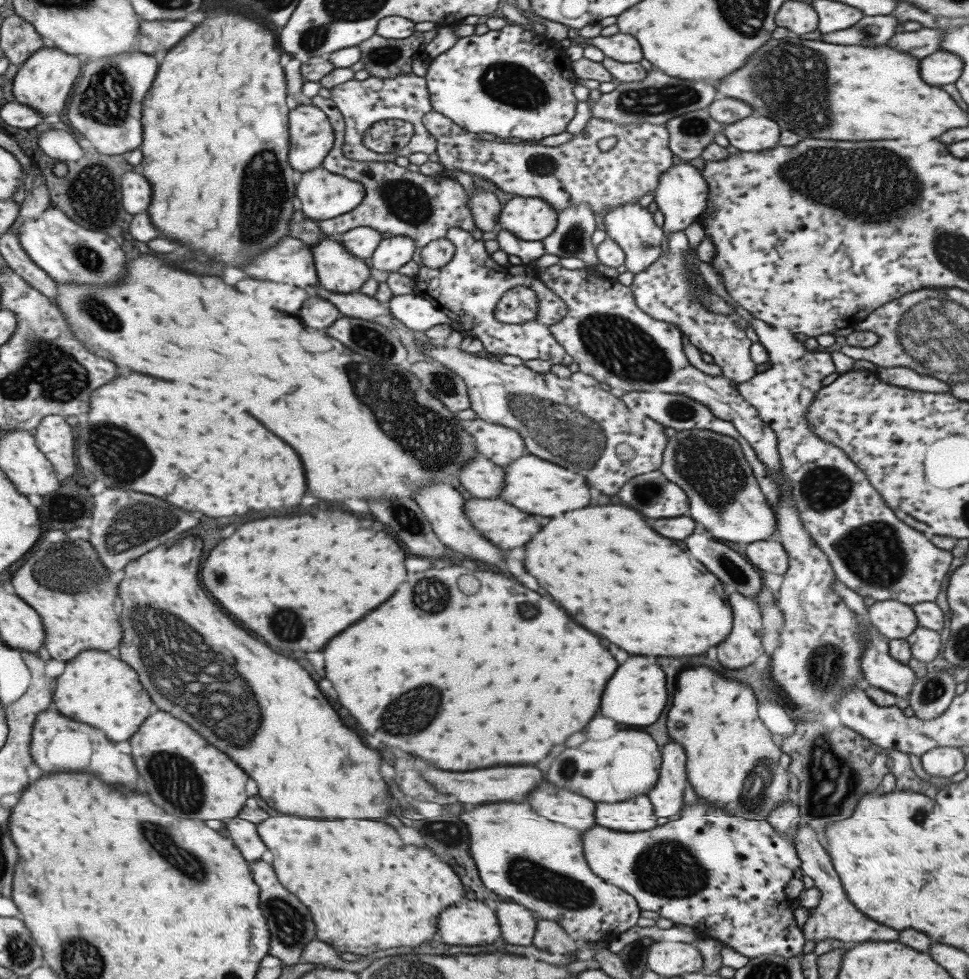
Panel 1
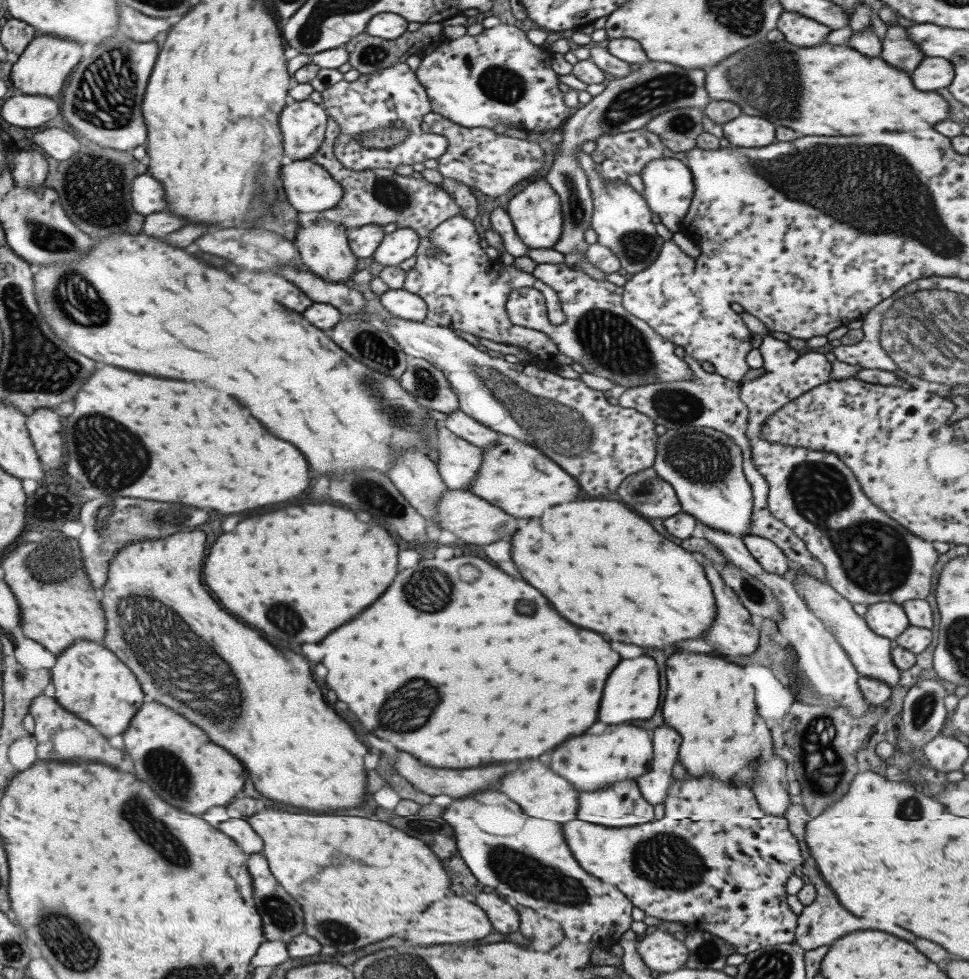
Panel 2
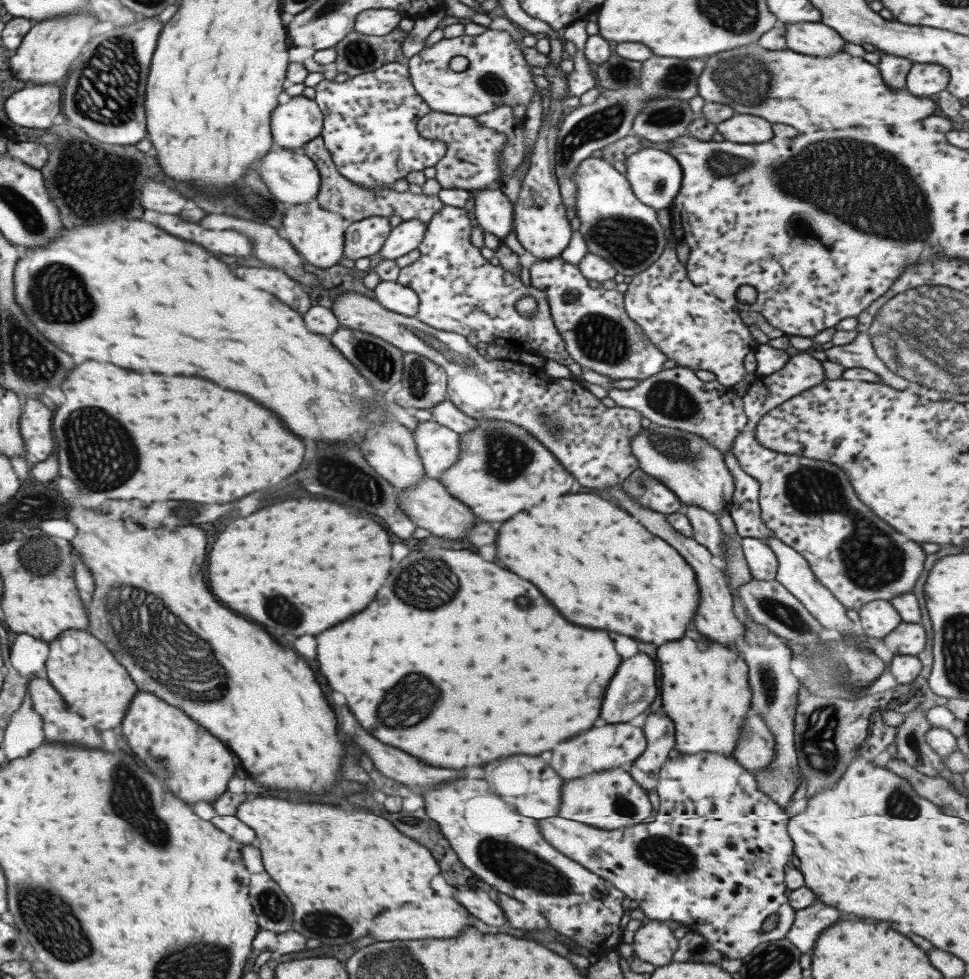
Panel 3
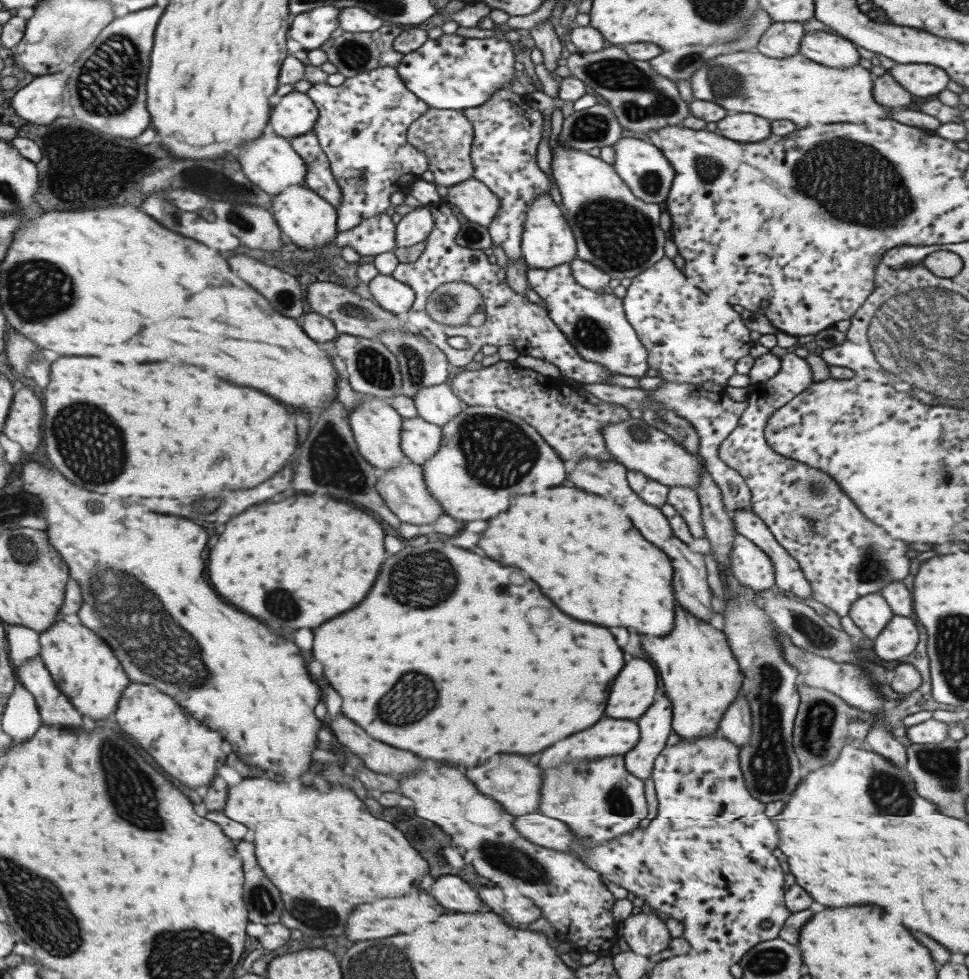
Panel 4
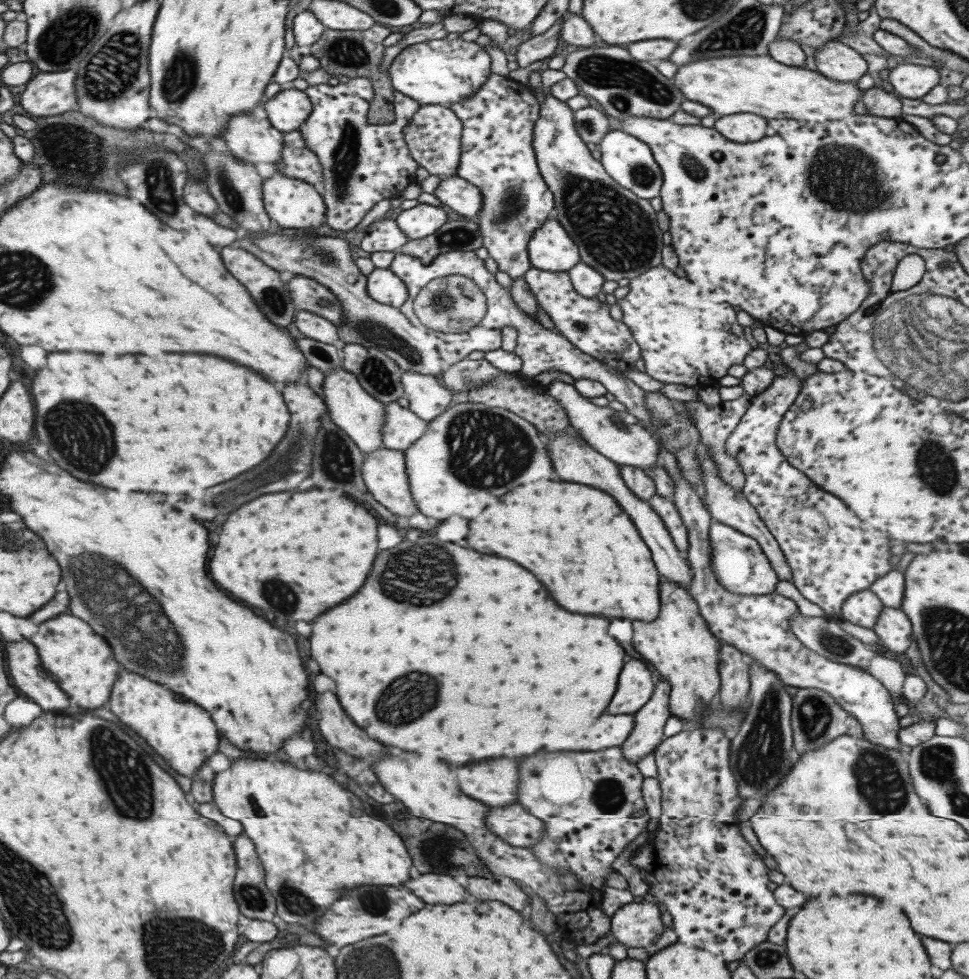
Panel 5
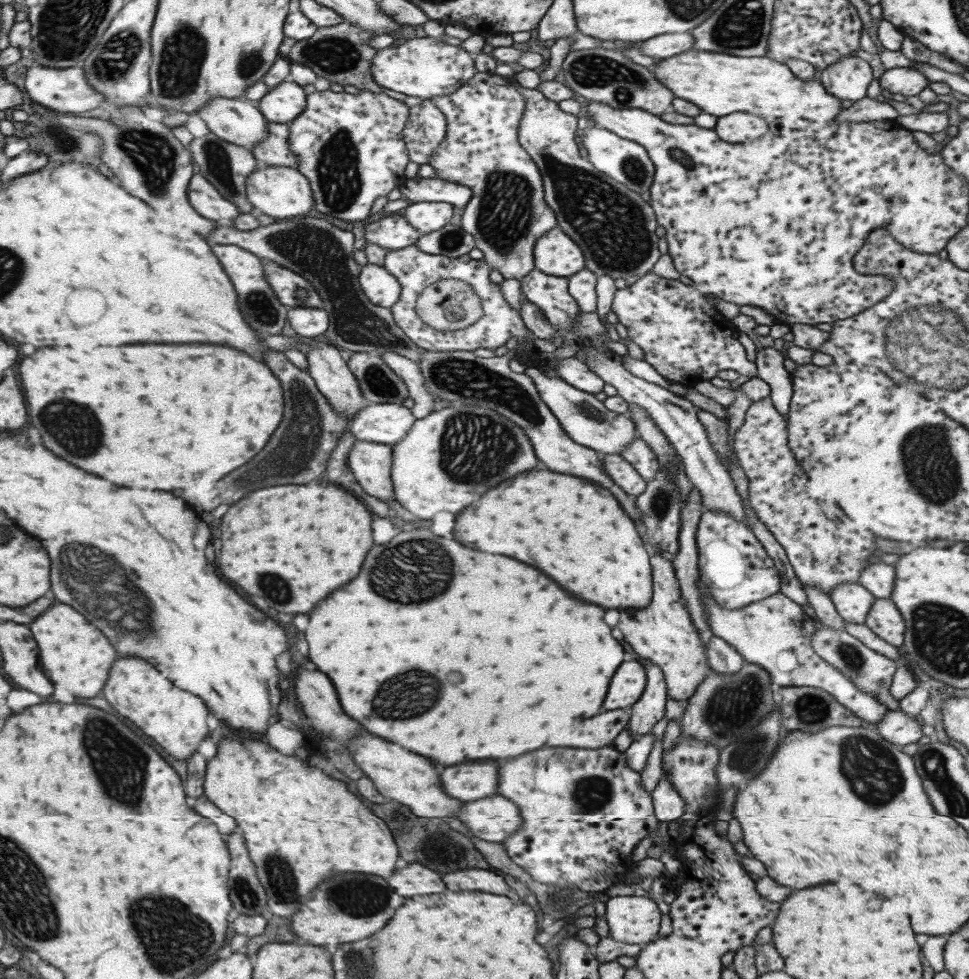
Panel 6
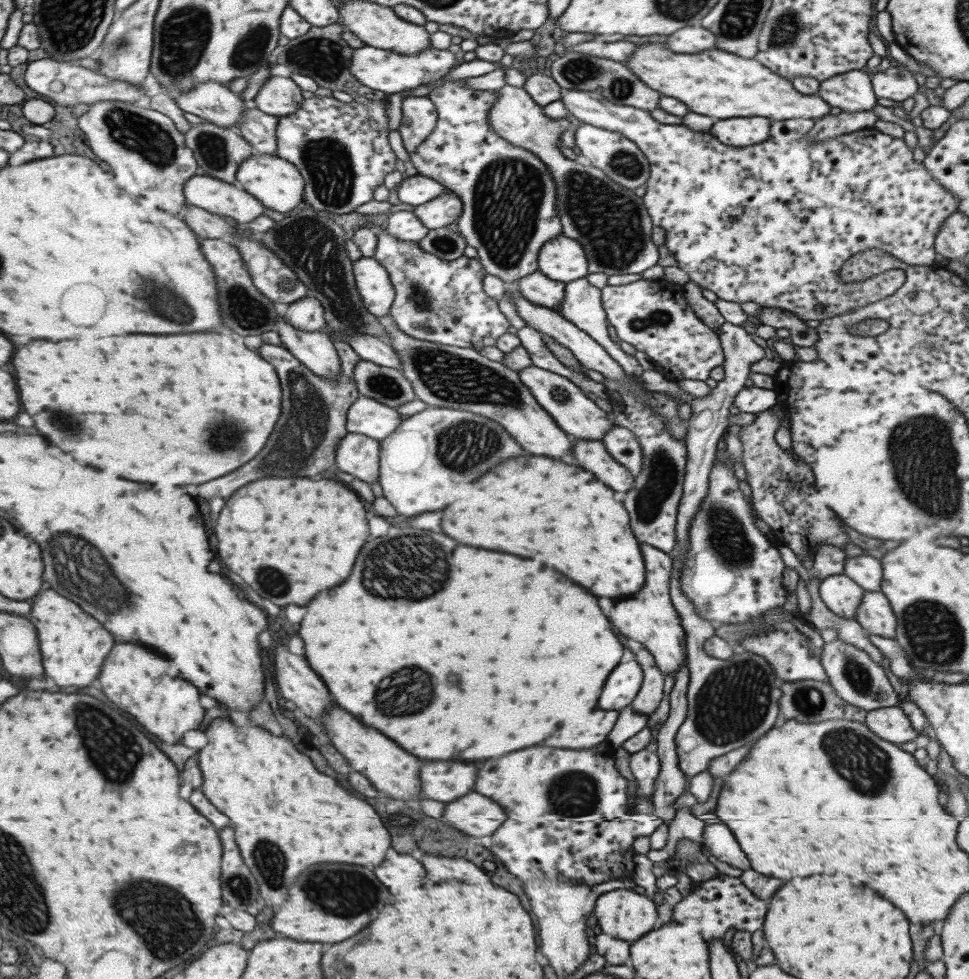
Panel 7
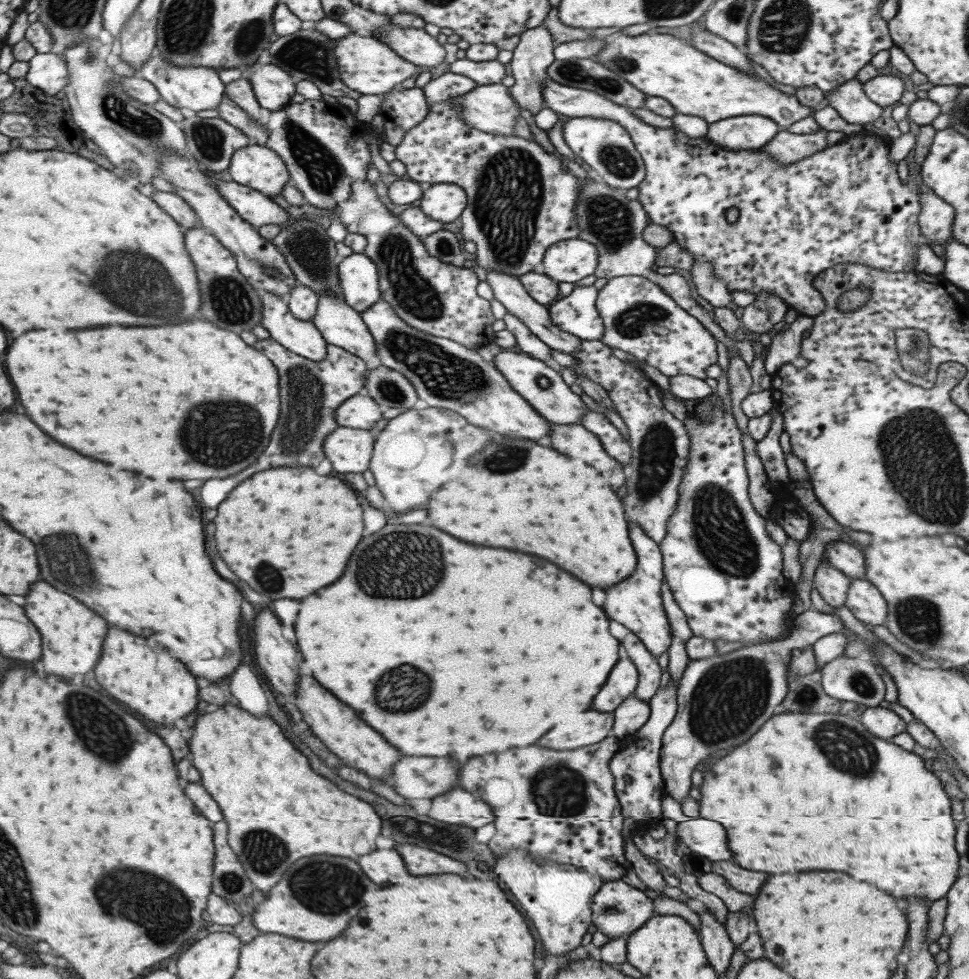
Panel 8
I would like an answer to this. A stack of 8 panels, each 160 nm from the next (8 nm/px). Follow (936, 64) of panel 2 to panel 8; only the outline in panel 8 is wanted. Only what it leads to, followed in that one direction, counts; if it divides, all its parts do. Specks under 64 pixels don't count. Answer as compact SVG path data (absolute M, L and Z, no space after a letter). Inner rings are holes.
M876 75L862 83L865 96L877 106L884 107L897 100L903 100L903 81L891 75Z

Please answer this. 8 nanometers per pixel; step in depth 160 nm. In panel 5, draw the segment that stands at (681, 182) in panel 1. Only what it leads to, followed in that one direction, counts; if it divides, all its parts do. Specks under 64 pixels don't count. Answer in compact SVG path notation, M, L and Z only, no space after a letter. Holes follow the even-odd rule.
M610 130L603 134L596 144L599 150L599 162L603 170L623 188L639 198L650 200L658 196L662 178L658 164L653 160L650 148L640 140L622 130Z

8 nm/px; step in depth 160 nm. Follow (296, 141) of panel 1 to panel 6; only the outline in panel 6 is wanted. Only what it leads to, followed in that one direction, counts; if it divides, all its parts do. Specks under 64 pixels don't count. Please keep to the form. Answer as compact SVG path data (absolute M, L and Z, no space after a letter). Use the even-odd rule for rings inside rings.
M281 81L259 101L268 122L289 124L307 106L307 96L301 85Z

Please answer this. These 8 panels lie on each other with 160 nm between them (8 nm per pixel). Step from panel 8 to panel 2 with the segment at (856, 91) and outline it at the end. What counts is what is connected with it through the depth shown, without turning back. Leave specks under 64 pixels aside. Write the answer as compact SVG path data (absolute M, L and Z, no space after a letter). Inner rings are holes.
M783 11L777 19L776 29L784 36L784 41L795 46L809 48L824 42L830 28L816 20L795 12Z

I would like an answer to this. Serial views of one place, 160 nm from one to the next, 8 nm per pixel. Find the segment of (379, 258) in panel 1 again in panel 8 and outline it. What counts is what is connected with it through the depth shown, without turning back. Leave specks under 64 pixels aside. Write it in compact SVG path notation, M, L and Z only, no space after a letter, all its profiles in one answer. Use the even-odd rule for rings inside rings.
M436 184L423 186L419 208L430 218L453 222L466 205L465 191L456 184Z

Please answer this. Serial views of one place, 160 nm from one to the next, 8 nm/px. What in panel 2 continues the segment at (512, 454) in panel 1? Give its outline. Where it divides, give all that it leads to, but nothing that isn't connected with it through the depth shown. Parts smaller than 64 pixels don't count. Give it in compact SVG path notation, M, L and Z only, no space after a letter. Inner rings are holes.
M458 408L446 413L446 418L442 424L452 433L480 449L486 449L496 443L497 432L475 422Z

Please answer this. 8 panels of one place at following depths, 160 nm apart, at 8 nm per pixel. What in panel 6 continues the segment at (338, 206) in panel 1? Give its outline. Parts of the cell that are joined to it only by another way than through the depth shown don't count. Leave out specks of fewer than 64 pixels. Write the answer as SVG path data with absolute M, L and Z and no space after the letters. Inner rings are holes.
M217 97L201 107L198 116L223 140L251 151L268 138L268 119L260 107L239 98Z

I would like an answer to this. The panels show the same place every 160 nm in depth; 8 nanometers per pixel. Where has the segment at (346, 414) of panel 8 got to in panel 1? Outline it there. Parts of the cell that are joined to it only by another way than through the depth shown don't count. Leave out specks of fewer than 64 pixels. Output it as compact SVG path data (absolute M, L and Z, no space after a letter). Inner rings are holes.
M477 452L459 469L458 480L461 488L473 498L497 499L504 483L504 472Z

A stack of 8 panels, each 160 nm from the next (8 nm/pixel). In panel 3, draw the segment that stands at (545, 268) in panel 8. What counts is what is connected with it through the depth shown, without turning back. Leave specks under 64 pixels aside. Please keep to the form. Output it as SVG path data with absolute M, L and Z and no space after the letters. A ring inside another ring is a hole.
M551 61L543 68L543 76L549 82L550 88L546 91L549 96L547 114L543 114L537 138L533 144L529 165L522 178L520 190L515 200L514 231L519 244L529 254L539 260L549 260L559 257L568 245L571 236L571 226L565 217L565 206L562 203L556 174L554 173L554 141L558 131L559 116L563 114L562 99L566 88L564 77Z

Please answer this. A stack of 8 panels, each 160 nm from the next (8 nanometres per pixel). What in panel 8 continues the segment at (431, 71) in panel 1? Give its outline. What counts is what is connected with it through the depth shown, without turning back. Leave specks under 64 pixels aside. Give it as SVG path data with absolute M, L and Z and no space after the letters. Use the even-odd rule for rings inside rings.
M355 33L334 39L334 55L341 82L361 95L386 93L399 82L403 82L405 78L410 76L416 78L421 72L428 71L403 60L385 43L373 37L359 36Z

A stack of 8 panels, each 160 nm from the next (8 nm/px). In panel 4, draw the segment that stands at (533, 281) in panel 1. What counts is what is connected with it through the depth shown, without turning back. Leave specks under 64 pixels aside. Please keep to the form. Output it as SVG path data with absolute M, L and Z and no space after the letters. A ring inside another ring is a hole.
M441 204L438 207L431 207L431 214L434 218L434 225L431 232L427 235L424 246L424 252L422 252L417 260L410 263L397 263L395 270L390 276L409 286L414 292L414 302L410 306L407 313L407 322L414 326L414 328L419 332L422 338L427 339L431 344L435 344L439 348L439 336L446 337L462 337L468 342L468 346L463 349L465 356L463 360L455 360L457 364L453 364L453 369L465 366L467 362L471 362L471 356L476 352L480 351L483 344L491 344L491 346L514 346L515 349L519 351L520 356L529 358L530 360L541 359L549 364L553 364L558 368L561 377L571 378L571 380L576 381L578 384L588 385L588 384L609 384L606 380L612 374L605 367L600 364L583 360L581 355L573 348L573 345L563 336L557 325L548 317L546 309L543 307L536 306L528 302L525 296L513 292L513 289L509 288L507 282L504 278L504 270L499 267L497 263L491 264L487 261L487 257L482 250L463 248L456 243L454 236L460 228L460 224L457 218L451 213L451 208L446 204ZM447 282L465 282L469 286L473 286L475 290L479 291L479 296L481 297L481 311L485 315L483 324L478 327L472 327L467 323L461 326L447 326L446 324L439 324L434 320L429 318L429 315L425 312L425 304L427 304L427 298L431 296L431 291L435 288L439 288L441 284L447 284Z

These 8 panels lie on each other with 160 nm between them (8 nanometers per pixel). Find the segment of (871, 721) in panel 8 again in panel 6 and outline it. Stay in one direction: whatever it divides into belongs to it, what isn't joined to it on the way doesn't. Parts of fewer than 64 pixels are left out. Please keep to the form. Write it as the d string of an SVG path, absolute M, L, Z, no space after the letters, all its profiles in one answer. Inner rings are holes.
M888 710L874 728L887 742L903 747L916 743L923 736L920 725L915 718L899 710Z

